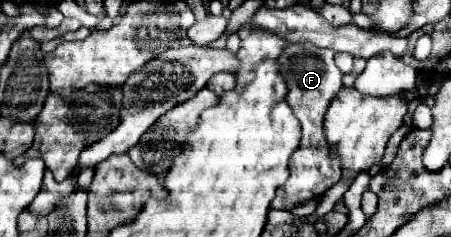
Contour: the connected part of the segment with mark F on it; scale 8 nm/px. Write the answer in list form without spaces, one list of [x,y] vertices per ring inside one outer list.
[[[289,43],[285,51],[281,51],[281,55],[277,57],[277,63],[281,63],[281,75],[285,75],[285,83],[289,87],[285,99],[301,123],[303,137],[299,149],[289,159],[291,175],[287,183],[277,191],[271,203],[271,207],[275,209],[293,209],[301,205],[299,201],[309,201],[323,195],[341,179],[341,163],[333,159],[333,153],[329,151],[329,143],[325,143],[325,133],[323,133],[323,115],[333,97],[343,87],[341,81],[343,73],[335,65],[333,57],[335,51],[315,49],[315,53],[309,53],[305,45],[295,45],[295,43]]]

